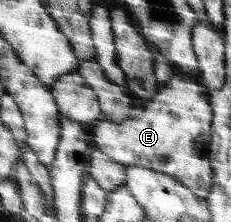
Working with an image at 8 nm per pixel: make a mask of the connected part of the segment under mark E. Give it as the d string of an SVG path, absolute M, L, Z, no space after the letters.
M180 70L175 71L175 75L161 85L161 89L155 93L155 97L149 101L141 117L131 117L125 123L111 123L103 121L95 127L95 145L105 155L110 156L117 163L124 166L129 163L139 164L150 170L155 170L180 181L186 185L200 199L205 199L214 187L214 170L209 167L209 141L211 141L211 104L210 97L207 97L205 86L197 85L193 81L187 81Z

